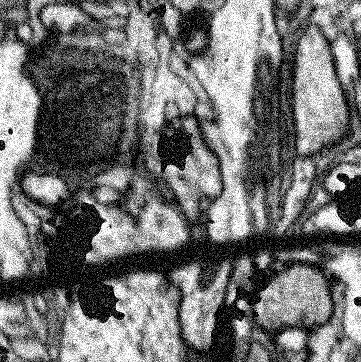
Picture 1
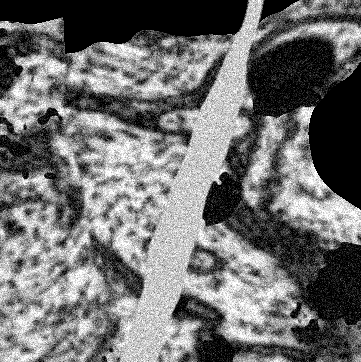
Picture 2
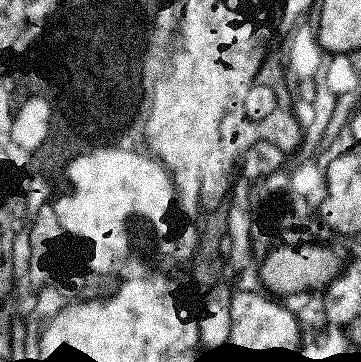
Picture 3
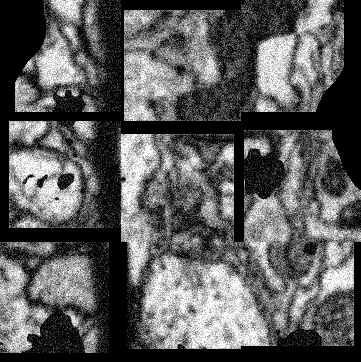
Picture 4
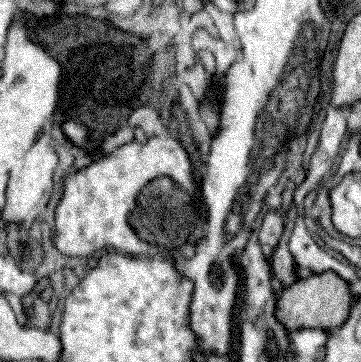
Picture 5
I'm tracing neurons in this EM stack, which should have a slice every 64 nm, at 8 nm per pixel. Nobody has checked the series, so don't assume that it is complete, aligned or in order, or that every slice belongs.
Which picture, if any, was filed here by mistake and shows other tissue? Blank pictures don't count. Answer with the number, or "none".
2

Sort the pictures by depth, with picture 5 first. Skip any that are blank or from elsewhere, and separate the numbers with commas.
5, 1, 4, 3

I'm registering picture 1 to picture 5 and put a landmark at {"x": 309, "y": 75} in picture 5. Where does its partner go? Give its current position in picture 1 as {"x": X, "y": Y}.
{"x": 272, "y": 127}

